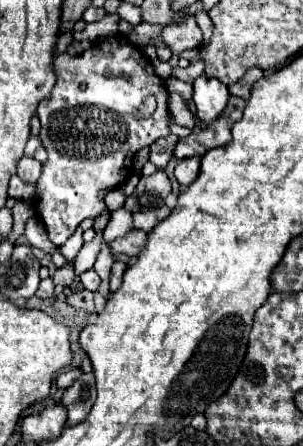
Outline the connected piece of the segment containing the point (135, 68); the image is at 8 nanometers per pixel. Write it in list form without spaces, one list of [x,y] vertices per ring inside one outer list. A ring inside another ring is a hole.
[[[109,36],[97,42],[93,48],[83,54],[55,54],[53,70],[57,82],[51,90],[51,96],[39,102],[37,114],[41,120],[41,144],[47,150],[47,162],[43,164],[41,178],[37,182],[39,198],[33,202],[37,218],[47,224],[47,236],[53,244],[61,246],[77,230],[77,226],[93,218],[97,220],[107,208],[101,192],[119,188],[133,174],[133,156],[139,148],[153,144],[155,140],[171,134],[169,130],[169,110],[167,110],[167,88],[165,82],[153,72],[149,58],[127,42],[123,36]],[[149,94],[157,96],[157,108],[147,118],[137,118],[139,108],[143,106]]]

